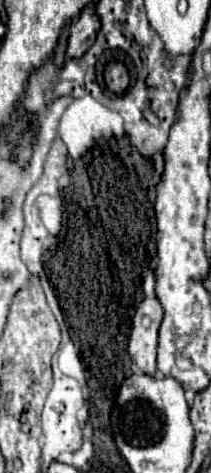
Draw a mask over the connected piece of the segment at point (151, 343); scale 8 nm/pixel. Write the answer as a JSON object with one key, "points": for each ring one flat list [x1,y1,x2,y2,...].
{"points":[[155,297,145,299,133,317,131,337,129,337,129,355,135,361,135,365,145,375,157,373,157,331,163,319,163,309]]}

